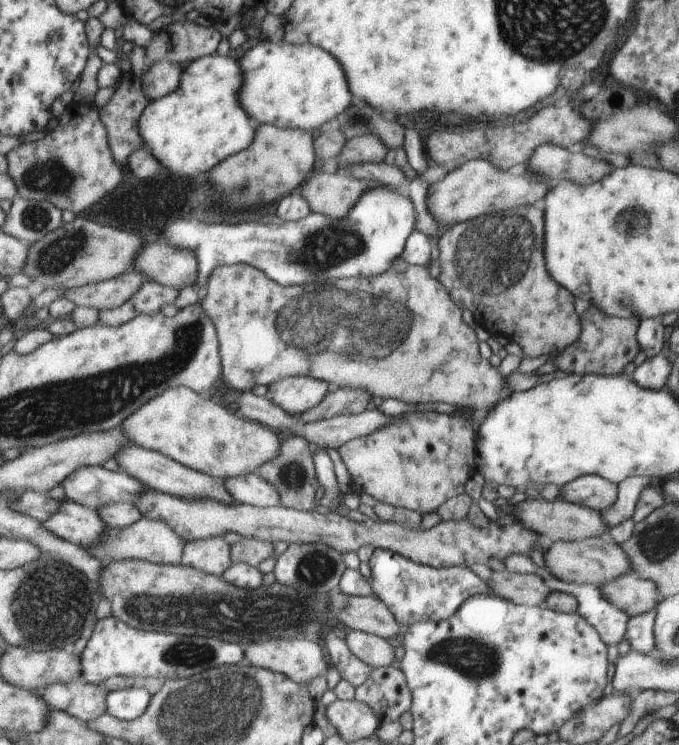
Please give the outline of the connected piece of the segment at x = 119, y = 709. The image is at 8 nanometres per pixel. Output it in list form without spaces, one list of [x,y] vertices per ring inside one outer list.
[[[139,682],[132,688],[109,691],[106,696],[106,714],[120,720],[136,720],[146,712],[152,694]]]

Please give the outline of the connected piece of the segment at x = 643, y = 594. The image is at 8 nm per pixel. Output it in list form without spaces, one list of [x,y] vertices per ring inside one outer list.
[[[632,571],[600,585],[600,588],[604,598],[629,617],[654,610],[661,601],[656,584]]]

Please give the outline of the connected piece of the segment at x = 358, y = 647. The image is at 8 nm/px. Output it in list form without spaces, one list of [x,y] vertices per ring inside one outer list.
[[[350,631],[344,638],[350,652],[364,664],[378,667],[390,667],[394,662],[394,646],[385,638],[367,632]]]

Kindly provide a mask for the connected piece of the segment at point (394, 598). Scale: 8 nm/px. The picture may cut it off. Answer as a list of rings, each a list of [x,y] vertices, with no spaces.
[[[384,548],[373,550],[368,565],[373,592],[386,603],[398,624],[404,628],[416,622],[446,620],[471,596],[490,593],[486,581],[478,578],[469,567],[423,565]]]

